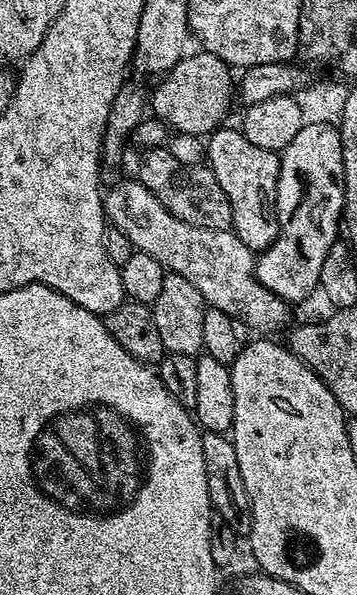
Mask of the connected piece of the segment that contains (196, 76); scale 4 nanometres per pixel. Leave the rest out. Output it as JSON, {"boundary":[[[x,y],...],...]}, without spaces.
{"boundary":[[[197,50],[197,53],[192,54],[186,54],[175,67],[156,81],[157,89],[154,92],[152,89],[151,92],[151,112],[174,133],[182,132],[202,137],[209,135],[226,121],[224,118],[231,108],[232,100],[235,100],[235,76],[232,76],[234,73],[230,65],[225,64],[218,55],[204,50]]]}

